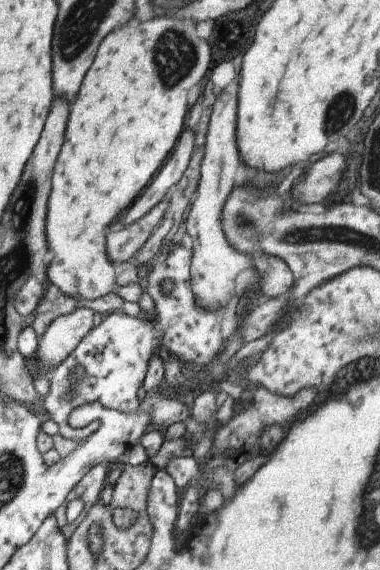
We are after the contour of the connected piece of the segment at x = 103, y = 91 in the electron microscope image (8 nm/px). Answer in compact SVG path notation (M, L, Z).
M162 16L162 18L148 20L148 22L140 22L136 26L129 22L120 26L120 28L114 28L114 32L110 32L102 40L96 51L92 66L90 66L84 82L82 82L82 88L80 88L80 92L78 92L74 102L70 105L70 116L68 116L64 146L62 146L62 152L58 156L58 162L56 162L56 168L54 168L54 174L52 174L52 194L50 194L50 202L48 202L48 218L45 220L45 229L47 247L54 254L54 258L42 274L46 283L58 286L60 292L64 292L66 296L84 298L84 300L96 300L96 298L112 294L118 289L116 286L116 265L108 258L104 230L110 224L115 223L122 213L134 204L139 194L146 188L147 184L150 184L156 172L165 163L171 150L175 148L174 144L176 144L176 140L178 140L185 128L184 123L188 114L188 92L190 92L192 86L200 84L202 78L209 74L210 62L212 62L212 50L207 42L204 42L202 38L198 38L196 24L190 22L190 20L178 20L178 18Z

